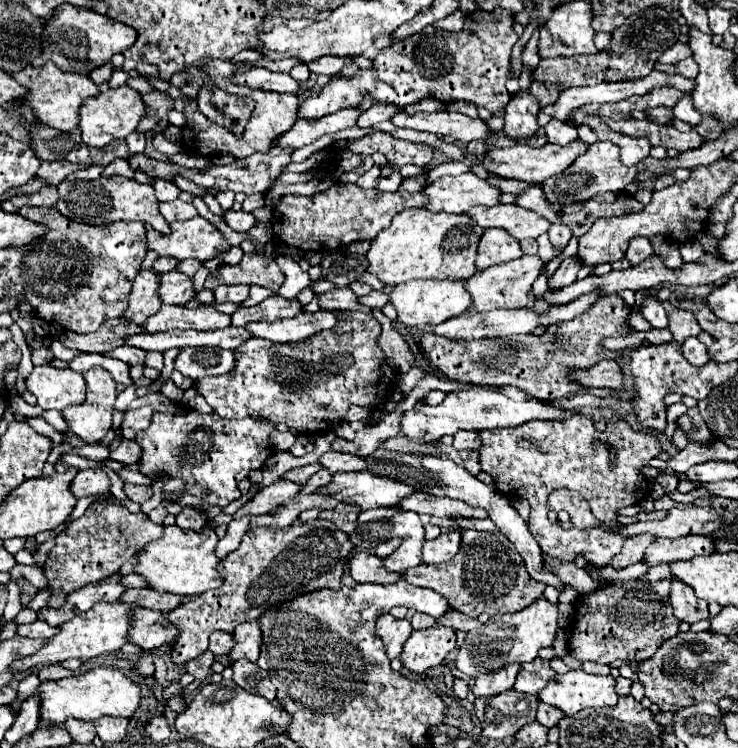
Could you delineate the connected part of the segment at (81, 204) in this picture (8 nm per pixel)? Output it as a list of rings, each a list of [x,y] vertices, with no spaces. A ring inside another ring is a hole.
[[[118,176],[100,178],[92,182],[74,180],[74,182],[60,182],[58,194],[60,194],[60,202],[56,208],[60,210],[60,214],[64,214],[66,218],[72,218],[74,222],[104,226],[104,224],[114,224],[118,220],[126,220],[126,222],[140,220],[140,222],[150,224],[154,230],[162,234],[170,234],[170,224],[160,214],[160,208],[158,208],[160,202],[156,198],[152,184],[140,184],[136,180],[118,178]]]

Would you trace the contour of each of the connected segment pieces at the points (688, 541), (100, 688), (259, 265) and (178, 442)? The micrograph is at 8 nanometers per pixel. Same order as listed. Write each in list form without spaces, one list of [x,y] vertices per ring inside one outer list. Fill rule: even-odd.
[[[682,536],[682,538],[656,538],[652,546],[644,552],[644,560],[650,566],[662,564],[662,562],[676,562],[676,560],[688,560],[698,554],[712,554],[716,546],[716,540],[710,536]]]
[[[106,666],[94,668],[86,674],[70,676],[56,682],[42,682],[38,688],[40,694],[40,724],[38,728],[50,728],[48,722],[64,722],[68,716],[78,720],[96,720],[100,716],[124,716],[130,718],[142,704],[142,690],[132,678],[128,678],[120,668]]]
[[[244,254],[240,264],[236,266],[222,264],[220,270],[216,270],[216,274],[210,274],[206,278],[204,288],[216,288],[220,284],[258,284],[270,288],[276,294],[284,284],[284,274],[276,266],[272,256]]]
[[[178,408],[176,412],[154,412],[150,426],[136,436],[136,442],[142,446],[142,458],[138,462],[140,472],[148,476],[164,472],[170,476],[162,488],[164,502],[148,514],[152,522],[162,524],[166,518],[166,506],[170,504],[166,492],[174,492],[178,496],[202,496],[206,502],[220,508],[240,498],[240,480],[244,480],[252,470],[262,468],[266,458],[272,454],[268,438],[274,430],[276,426],[270,420],[228,420],[220,418],[218,414],[202,414],[192,408]]]

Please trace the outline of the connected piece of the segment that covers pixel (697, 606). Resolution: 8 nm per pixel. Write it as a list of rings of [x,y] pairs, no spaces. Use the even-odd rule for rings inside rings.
[[[674,578],[672,580],[672,592],[670,592],[670,604],[674,608],[674,614],[678,620],[682,622],[688,622],[688,624],[694,624],[698,620],[704,620],[704,618],[710,618],[710,612],[708,612],[708,602],[700,600],[694,590]]]

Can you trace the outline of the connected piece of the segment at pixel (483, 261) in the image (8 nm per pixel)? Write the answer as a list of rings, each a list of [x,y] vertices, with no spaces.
[[[488,228],[484,232],[484,236],[480,238],[476,266],[478,266],[478,270],[486,270],[490,266],[504,264],[504,262],[520,258],[520,256],[522,256],[522,248],[516,238],[512,238],[506,230]]]

